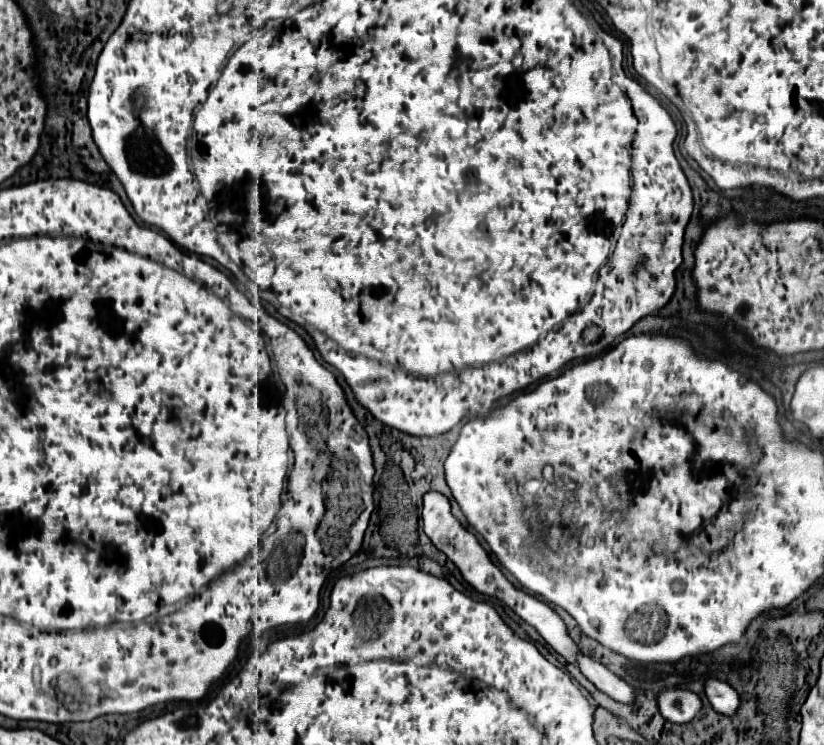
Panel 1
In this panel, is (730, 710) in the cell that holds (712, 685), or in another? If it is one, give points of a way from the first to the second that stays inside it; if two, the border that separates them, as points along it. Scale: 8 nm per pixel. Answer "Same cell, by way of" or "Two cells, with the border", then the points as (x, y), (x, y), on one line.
Same cell, by way of (728, 694)

